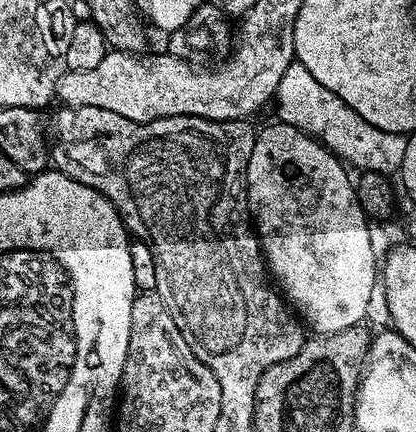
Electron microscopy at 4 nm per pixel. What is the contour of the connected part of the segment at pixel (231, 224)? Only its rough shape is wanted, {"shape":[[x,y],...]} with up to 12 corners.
{"shape":[[61,107],[52,164],[155,259],[204,364],[307,340],[267,276],[245,119]]}

